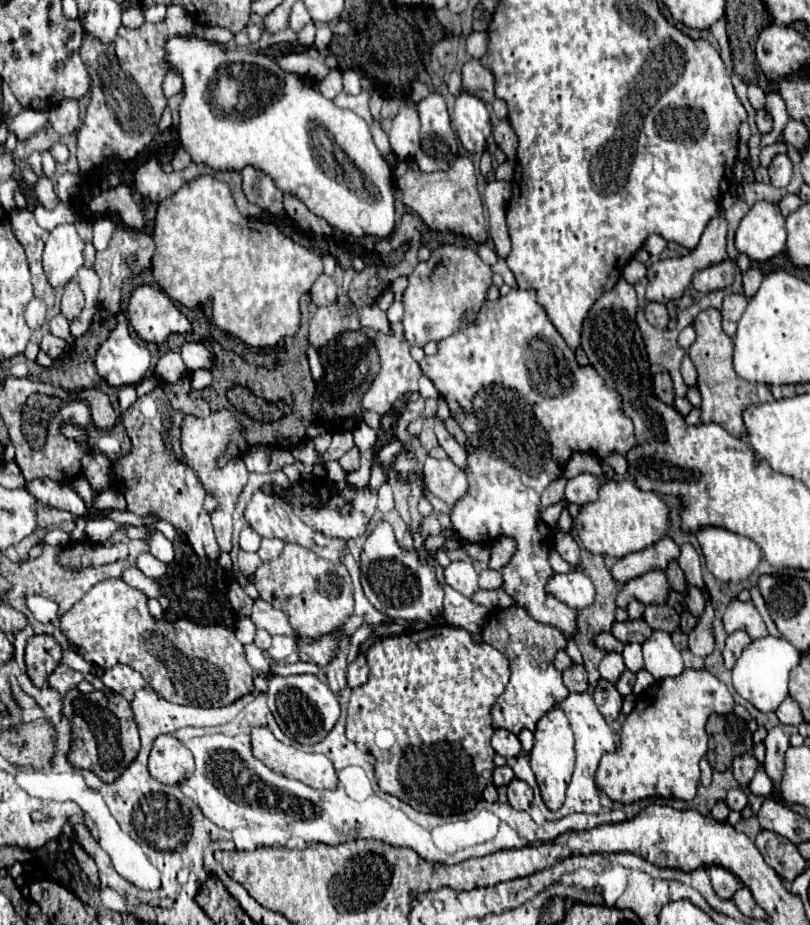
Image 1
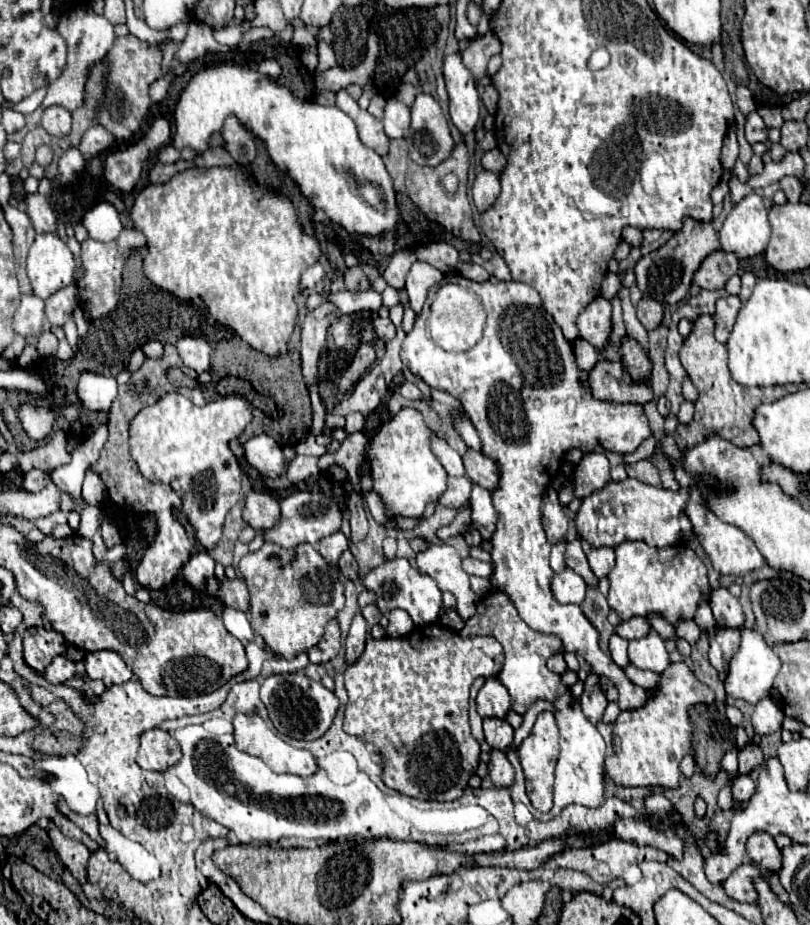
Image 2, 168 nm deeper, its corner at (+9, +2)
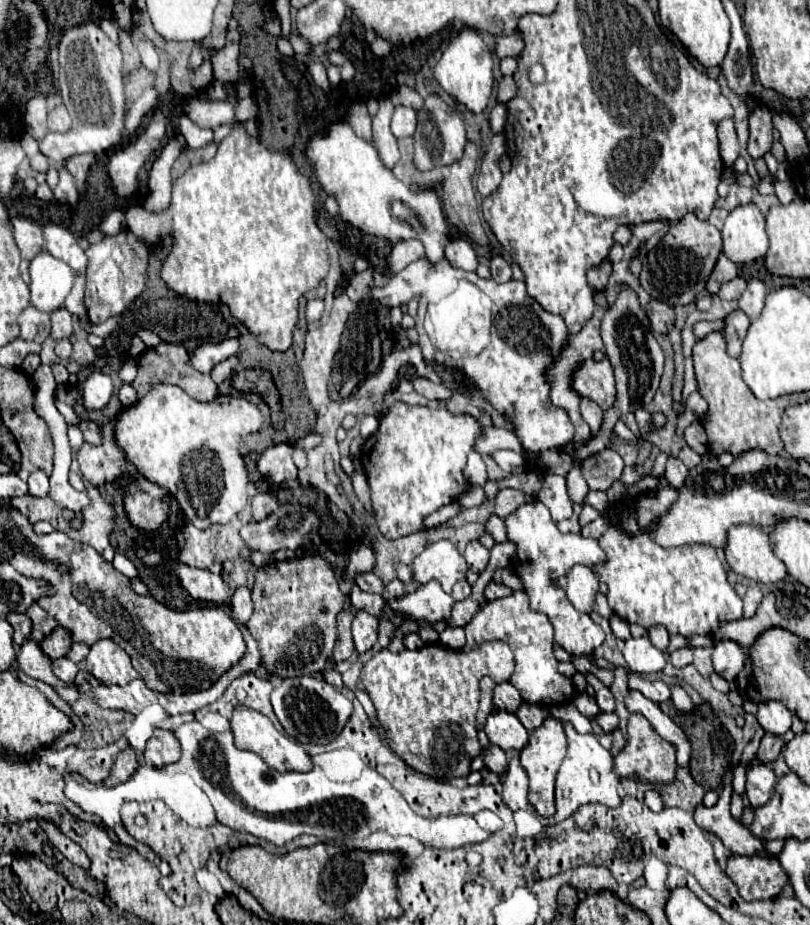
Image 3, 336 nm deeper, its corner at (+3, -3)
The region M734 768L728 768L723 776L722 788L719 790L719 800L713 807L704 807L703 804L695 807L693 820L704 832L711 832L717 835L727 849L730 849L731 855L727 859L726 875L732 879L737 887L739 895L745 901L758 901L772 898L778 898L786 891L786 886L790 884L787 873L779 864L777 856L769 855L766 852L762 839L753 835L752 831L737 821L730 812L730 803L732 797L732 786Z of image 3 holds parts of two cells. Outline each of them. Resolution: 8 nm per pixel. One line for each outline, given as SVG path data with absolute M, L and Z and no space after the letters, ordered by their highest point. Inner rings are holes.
M734 768L726 770L717 803L709 808L704 807L703 804L697 805L692 812L693 820L704 832L717 835L723 845L734 855L768 856L762 839L753 835L748 827L731 815L733 772Z
M731 854L724 871L745 901L778 898L790 884L777 856L772 855Z

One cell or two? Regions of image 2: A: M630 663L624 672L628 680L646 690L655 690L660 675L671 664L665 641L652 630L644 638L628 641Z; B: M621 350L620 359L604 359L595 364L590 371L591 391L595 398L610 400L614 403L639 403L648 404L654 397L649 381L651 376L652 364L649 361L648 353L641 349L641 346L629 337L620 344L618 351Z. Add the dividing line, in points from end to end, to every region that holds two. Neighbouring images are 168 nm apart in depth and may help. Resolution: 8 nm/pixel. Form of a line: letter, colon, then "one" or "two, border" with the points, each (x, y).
A: two, border (630, 663), (640, 669), (647, 669), (660, 674)
B: two, border (620, 359), (634, 379), (640, 381), (648, 380)

